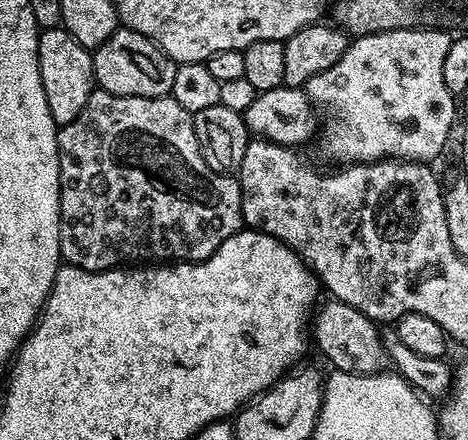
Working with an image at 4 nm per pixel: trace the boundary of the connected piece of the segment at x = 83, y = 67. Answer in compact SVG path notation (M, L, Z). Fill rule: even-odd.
M63 26L46 27L40 32L38 41L38 65L42 73L42 89L46 93L46 105L50 105L50 117L58 125L74 121L78 113L90 101L94 90L92 77L92 51L78 45L74 37Z

